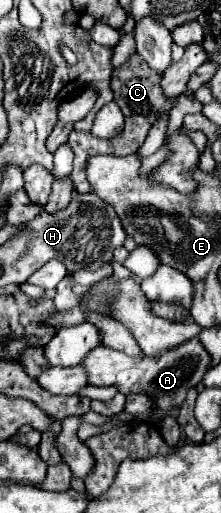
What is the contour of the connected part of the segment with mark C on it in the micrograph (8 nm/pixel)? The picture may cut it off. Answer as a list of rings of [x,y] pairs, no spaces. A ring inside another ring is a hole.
[[[134,52],[122,66],[114,68],[112,72],[112,78],[110,78],[110,88],[114,92],[114,102],[122,108],[124,116],[126,116],[126,126],[124,130],[114,138],[114,140],[92,140],[90,132],[72,132],[70,134],[70,140],[68,144],[72,146],[74,150],[74,170],[72,170],[72,182],[74,182],[74,188],[76,192],[84,194],[84,192],[90,192],[88,188],[88,180],[84,176],[84,160],[92,154],[92,152],[104,152],[104,154],[114,154],[114,156],[128,156],[128,154],[134,154],[146,140],[146,134],[148,130],[152,128],[152,124],[156,122],[156,118],[162,114],[162,112],[168,112],[172,108],[172,104],[176,100],[170,100],[162,94],[162,88],[160,88],[160,78],[162,76],[156,76],[156,72],[152,72],[144,60]]]

